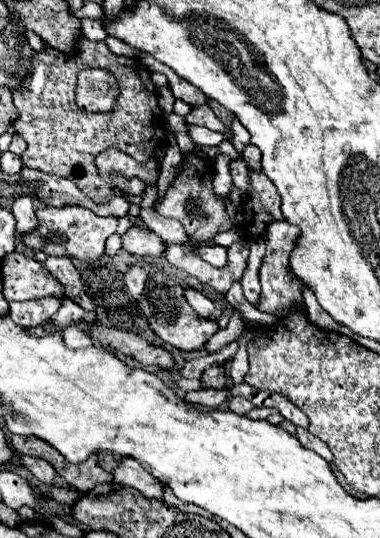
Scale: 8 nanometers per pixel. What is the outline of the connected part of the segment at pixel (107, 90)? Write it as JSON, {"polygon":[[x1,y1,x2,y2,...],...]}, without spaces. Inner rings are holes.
{"polygon":[[90,69,90,79,78,79,76,105,84,111,110,111,116,103,116,97,116,81,102,69]]}

